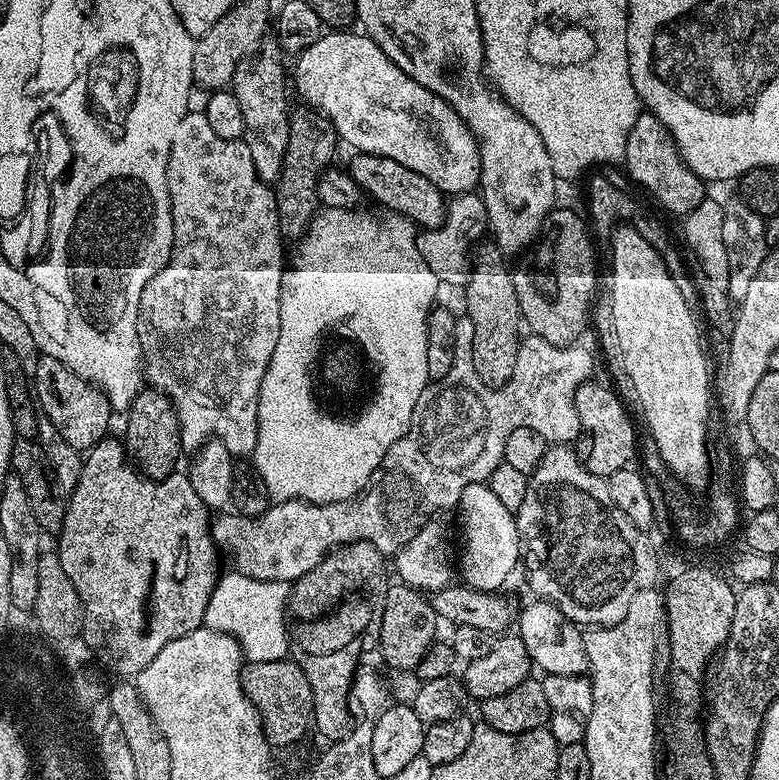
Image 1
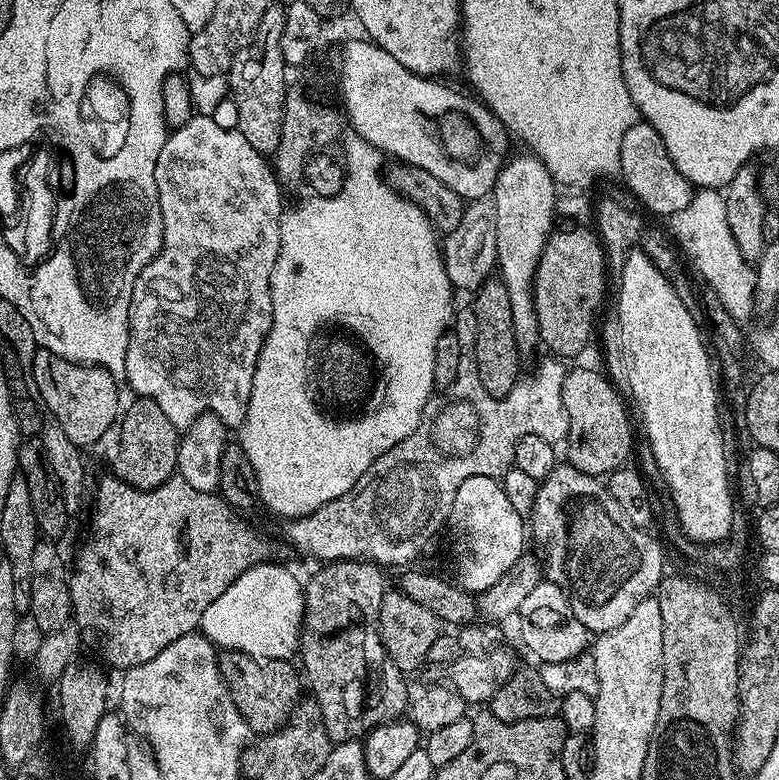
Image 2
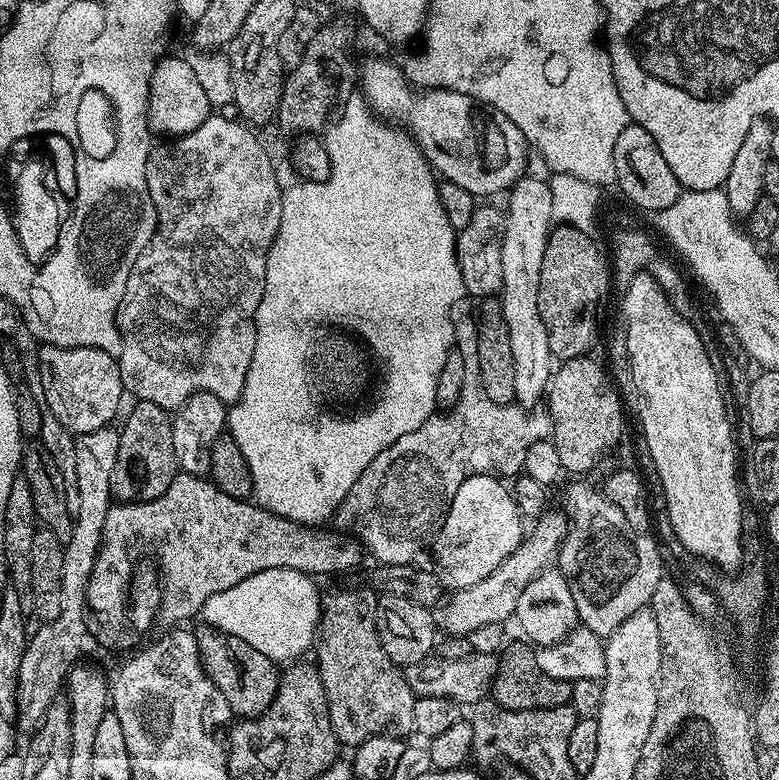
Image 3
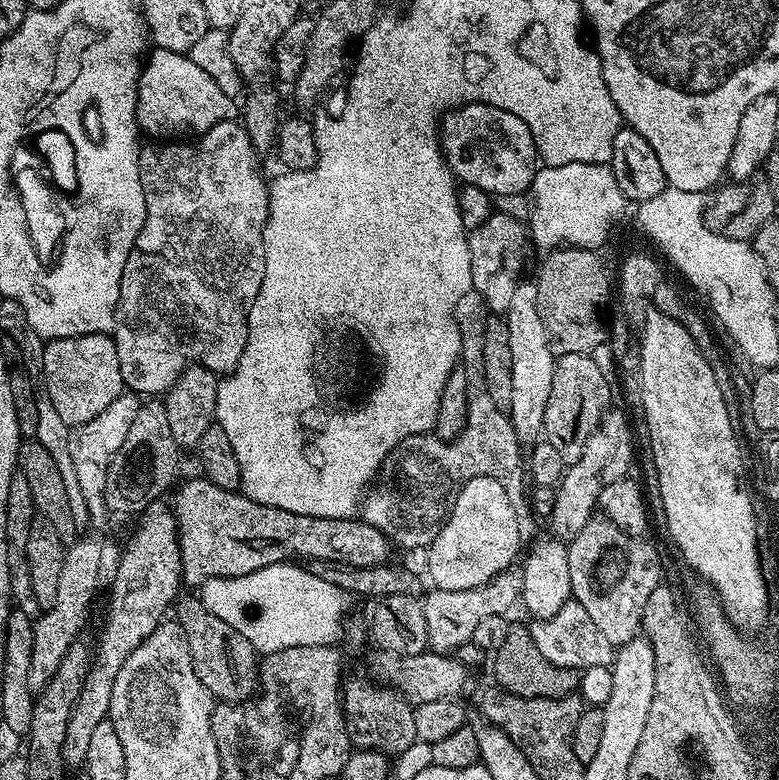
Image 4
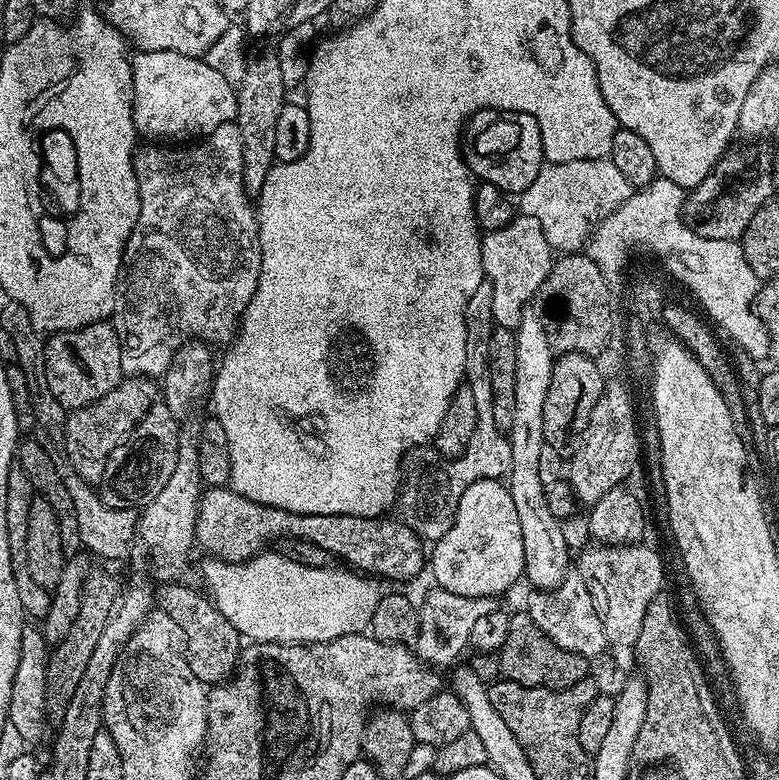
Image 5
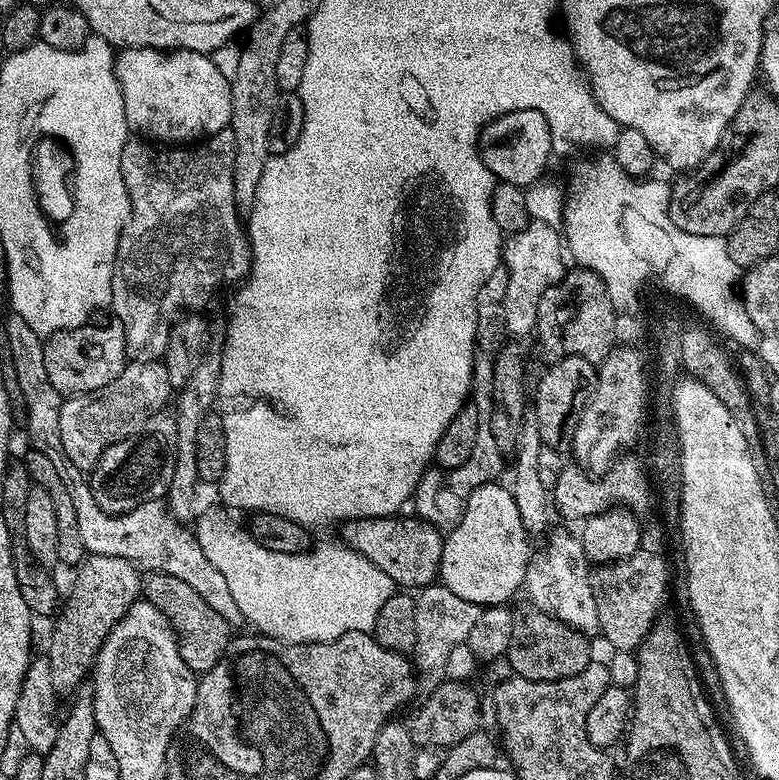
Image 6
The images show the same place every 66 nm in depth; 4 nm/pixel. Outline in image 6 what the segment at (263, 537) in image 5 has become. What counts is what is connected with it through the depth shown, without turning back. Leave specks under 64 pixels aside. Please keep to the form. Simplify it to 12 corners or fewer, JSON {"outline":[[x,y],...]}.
{"outline":[[415,515],[343,525],[343,543],[393,585],[428,587],[444,536]]}

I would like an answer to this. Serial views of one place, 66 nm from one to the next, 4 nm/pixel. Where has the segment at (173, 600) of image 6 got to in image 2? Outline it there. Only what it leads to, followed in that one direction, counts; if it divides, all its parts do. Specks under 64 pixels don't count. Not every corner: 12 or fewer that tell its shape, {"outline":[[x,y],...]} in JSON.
{"outline":[[224,650],[220,673],[256,734],[278,732],[301,703],[286,660]]}

